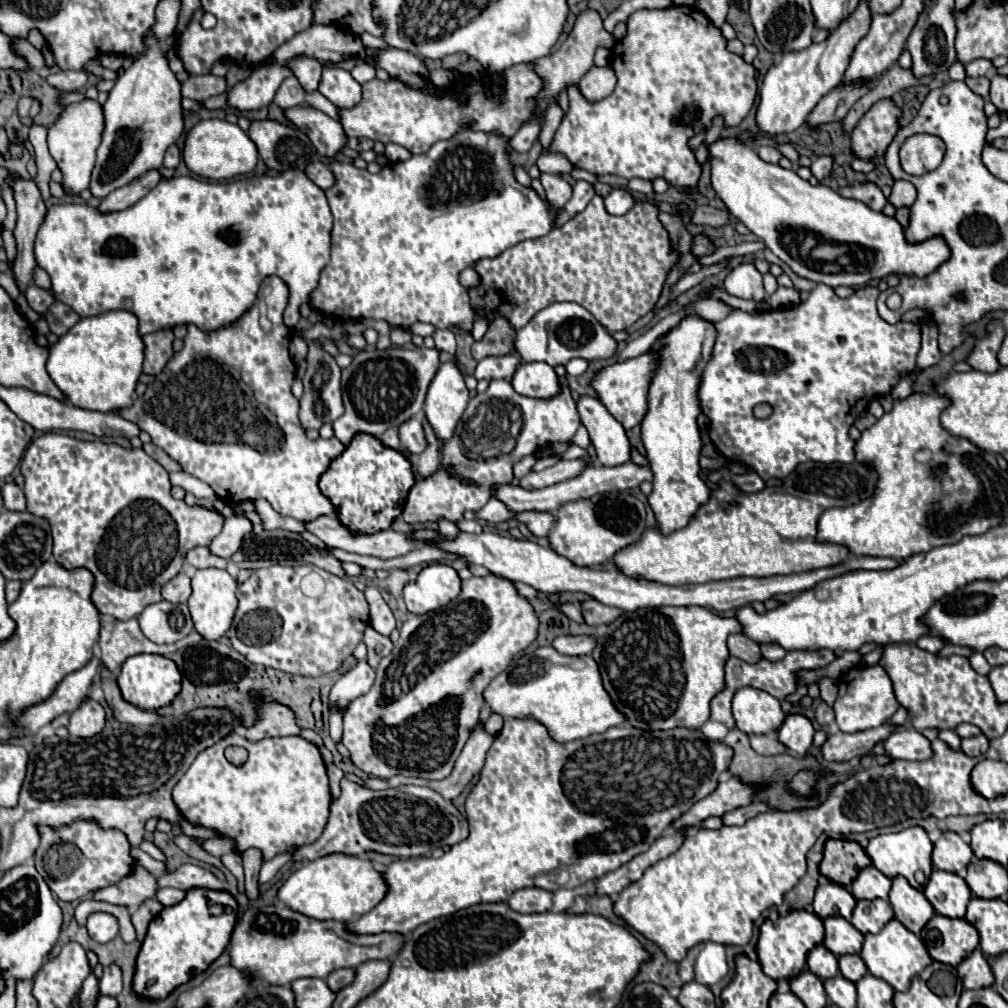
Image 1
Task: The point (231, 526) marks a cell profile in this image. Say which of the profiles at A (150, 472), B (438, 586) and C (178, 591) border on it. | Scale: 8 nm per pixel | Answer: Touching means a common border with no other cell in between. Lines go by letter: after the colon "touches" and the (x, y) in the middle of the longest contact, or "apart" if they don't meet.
A: touches (218, 534)
B: apart
C: apart

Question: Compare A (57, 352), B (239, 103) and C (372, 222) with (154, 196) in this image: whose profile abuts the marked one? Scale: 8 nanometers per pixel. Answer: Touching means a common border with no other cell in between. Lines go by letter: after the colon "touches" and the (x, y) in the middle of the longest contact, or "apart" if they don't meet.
A: touches (101, 313)
B: apart
C: touches (328, 246)

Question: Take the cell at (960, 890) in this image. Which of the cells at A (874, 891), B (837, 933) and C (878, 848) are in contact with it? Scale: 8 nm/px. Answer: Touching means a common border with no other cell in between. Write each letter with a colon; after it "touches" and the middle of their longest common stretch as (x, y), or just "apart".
A: apart
B: apart
C: touches (927, 879)

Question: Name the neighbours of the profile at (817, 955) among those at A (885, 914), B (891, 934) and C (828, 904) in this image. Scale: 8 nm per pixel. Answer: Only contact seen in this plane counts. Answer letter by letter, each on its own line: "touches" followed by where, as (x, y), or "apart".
A: apart
B: apart
C: apart

